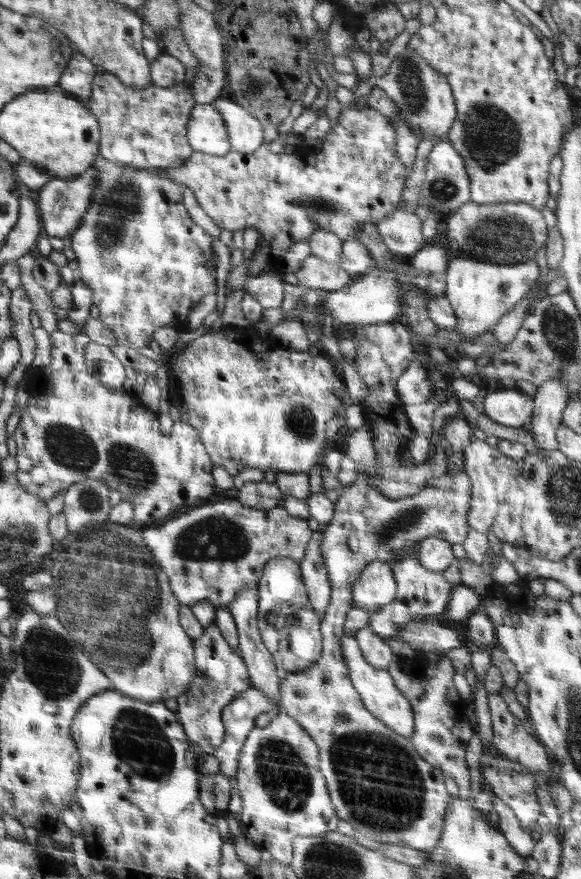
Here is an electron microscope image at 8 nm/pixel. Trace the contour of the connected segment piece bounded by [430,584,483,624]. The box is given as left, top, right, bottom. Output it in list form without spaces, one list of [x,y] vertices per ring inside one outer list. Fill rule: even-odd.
[[[459,584],[451,592],[447,610],[442,614],[430,616],[430,619],[436,619],[441,624],[450,624],[450,622],[460,620],[466,622],[474,611],[480,609],[482,597],[483,595],[478,594],[474,587]]]

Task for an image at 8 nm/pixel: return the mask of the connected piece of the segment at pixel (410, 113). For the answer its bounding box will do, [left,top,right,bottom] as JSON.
[353,50,457,143]

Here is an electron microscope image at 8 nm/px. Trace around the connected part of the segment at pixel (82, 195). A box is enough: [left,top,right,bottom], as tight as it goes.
[36,166,97,238]

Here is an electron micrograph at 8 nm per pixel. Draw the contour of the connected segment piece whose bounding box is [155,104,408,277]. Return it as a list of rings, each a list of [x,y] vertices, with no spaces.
[[[357,104],[343,106],[338,123],[324,136],[322,146],[314,148],[314,153],[309,158],[296,158],[295,153],[271,152],[269,146],[263,142],[254,152],[248,154],[230,150],[222,156],[214,156],[193,151],[182,166],[157,169],[155,173],[170,177],[182,188],[189,188],[200,208],[221,230],[234,232],[255,228],[260,232],[258,246],[248,259],[247,277],[266,272],[269,257],[282,258],[293,244],[301,240],[307,241],[319,228],[336,234],[343,241],[356,239],[361,224],[374,226],[397,210],[408,175],[397,155],[395,130],[389,118],[372,107],[359,107]]]

